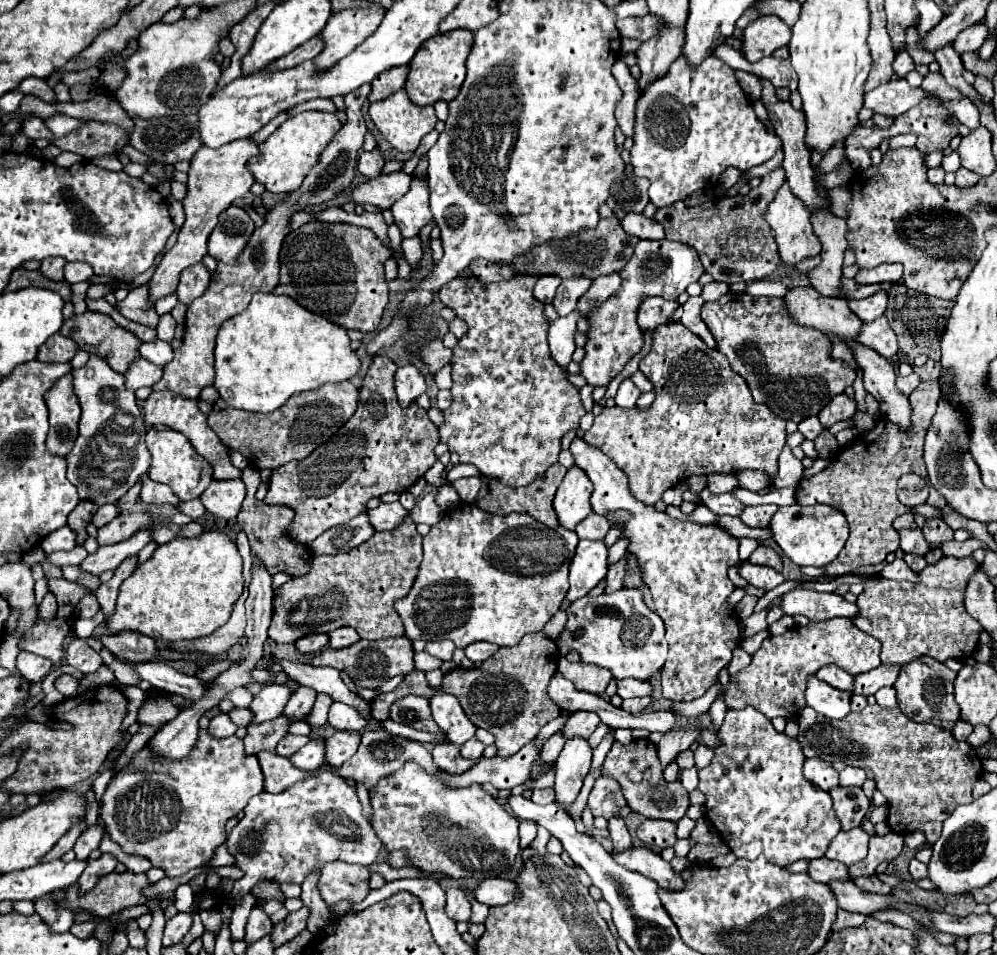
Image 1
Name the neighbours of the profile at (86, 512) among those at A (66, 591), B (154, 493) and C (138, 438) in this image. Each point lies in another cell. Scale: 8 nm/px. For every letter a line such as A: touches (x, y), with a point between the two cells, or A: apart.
A: apart
B: apart
C: touches (90, 501)

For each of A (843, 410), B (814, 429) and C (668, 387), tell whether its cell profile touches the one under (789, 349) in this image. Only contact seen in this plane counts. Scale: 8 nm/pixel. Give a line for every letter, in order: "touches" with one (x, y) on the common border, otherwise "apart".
A: touches (828, 403)
B: touches (807, 417)
C: touches (748, 386)

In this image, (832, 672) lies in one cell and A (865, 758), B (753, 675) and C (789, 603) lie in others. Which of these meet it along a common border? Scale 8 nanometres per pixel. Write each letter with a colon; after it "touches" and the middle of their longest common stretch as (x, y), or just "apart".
A: apart
B: touches (838, 667)
C: apart

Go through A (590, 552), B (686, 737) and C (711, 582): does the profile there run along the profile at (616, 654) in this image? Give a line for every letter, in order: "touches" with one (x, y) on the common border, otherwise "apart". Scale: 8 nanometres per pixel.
A: touches (579, 597)
B: apart
C: touches (664, 634)

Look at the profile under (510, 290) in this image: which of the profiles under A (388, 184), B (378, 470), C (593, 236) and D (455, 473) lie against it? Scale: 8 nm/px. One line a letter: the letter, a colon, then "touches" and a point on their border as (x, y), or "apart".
A: apart
B: touches (438, 433)
C: touches (497, 281)
D: touches (472, 464)

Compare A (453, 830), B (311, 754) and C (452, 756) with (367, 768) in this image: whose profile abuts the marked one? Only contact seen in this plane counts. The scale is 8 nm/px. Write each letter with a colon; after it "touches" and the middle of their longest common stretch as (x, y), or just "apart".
A: touches (403, 765)
B: apart
C: touches (434, 761)

